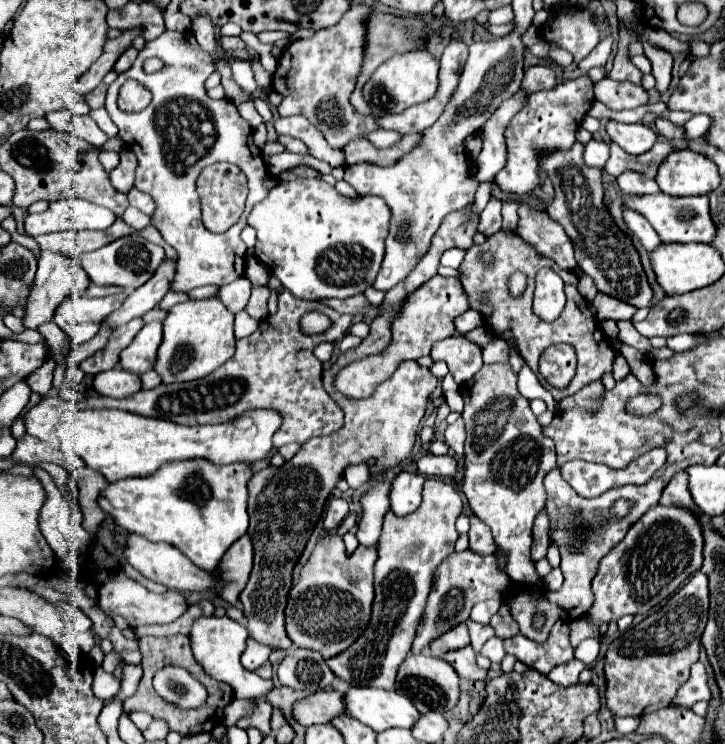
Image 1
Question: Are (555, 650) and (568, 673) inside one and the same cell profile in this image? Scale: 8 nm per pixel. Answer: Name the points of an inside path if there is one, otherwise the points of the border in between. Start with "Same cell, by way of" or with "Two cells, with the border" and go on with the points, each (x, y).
Two cells, with the border (548, 676), (551, 673), (551, 670), (553, 670), (553, 668), (556, 668), (561, 664), (569, 663), (571, 660), (574, 659)

